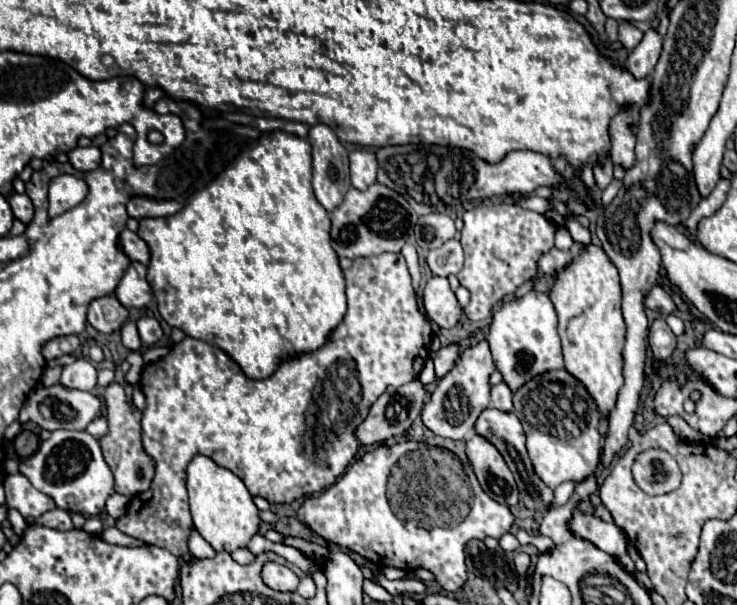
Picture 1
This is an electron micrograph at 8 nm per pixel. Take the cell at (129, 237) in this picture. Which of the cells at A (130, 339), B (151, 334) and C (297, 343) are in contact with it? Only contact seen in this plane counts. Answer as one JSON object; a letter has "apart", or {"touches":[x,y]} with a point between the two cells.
{"A":"apart","B":"apart","C":{"touches":[147,245]}}

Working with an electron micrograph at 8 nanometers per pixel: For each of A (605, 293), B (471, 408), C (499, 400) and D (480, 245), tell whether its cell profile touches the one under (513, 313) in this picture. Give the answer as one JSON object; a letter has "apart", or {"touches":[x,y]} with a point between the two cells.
{"A":{"touches":[557,330]},"B":{"touches":[490,354]},"C":{"touches":[508,387]},"D":{"touches":[498,306]}}

